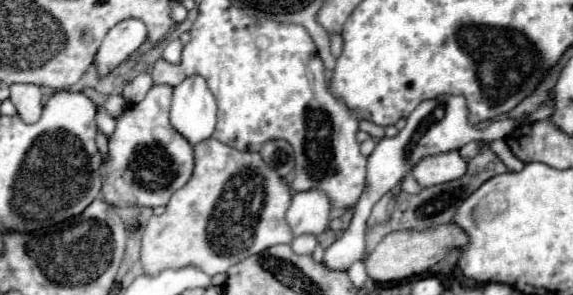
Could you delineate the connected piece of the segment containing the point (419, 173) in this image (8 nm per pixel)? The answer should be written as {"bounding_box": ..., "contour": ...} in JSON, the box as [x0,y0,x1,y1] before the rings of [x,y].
{"bounding_box":[412,151,466,187],"contour":[[[448,151],[420,159],[420,163],[416,163],[416,167],[412,169],[412,177],[418,181],[420,187],[430,187],[452,179],[460,179],[464,171],[466,171],[466,159],[462,159],[458,151]]]}

